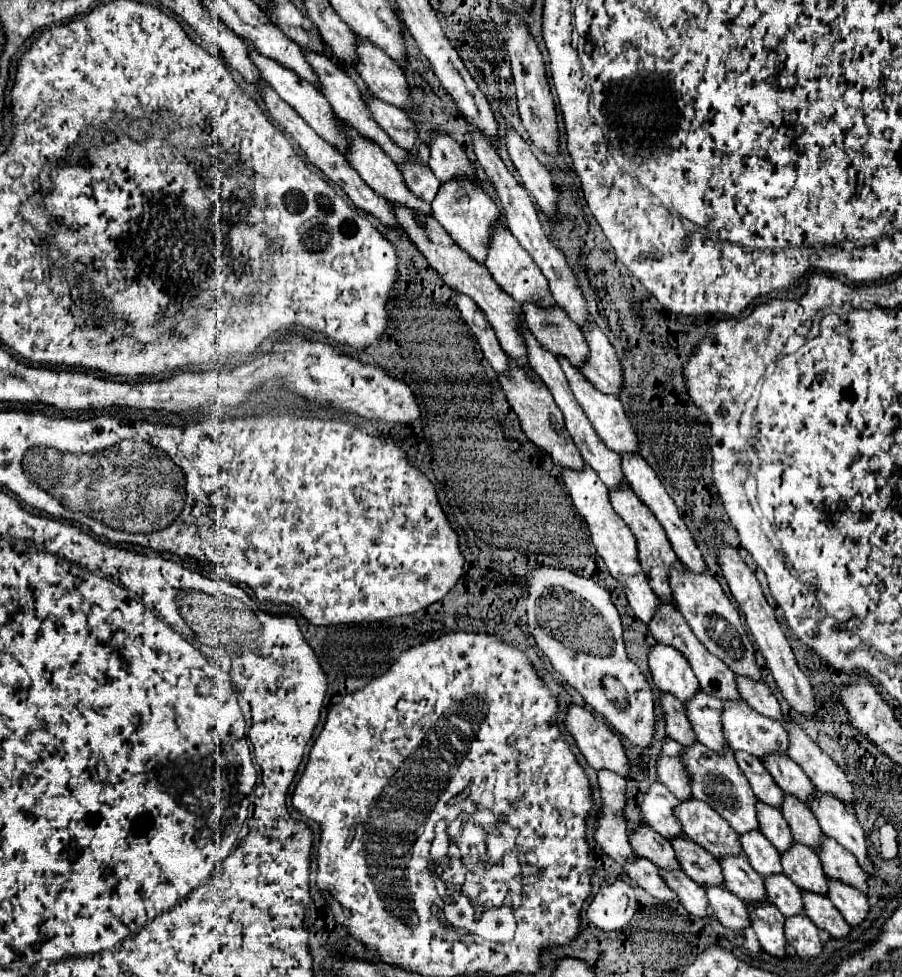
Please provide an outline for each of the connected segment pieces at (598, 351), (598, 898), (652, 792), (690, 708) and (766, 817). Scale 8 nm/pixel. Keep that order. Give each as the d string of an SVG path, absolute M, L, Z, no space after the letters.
M589 323L583 331L587 343L589 343L589 359L583 365L583 375L603 393L619 395L623 389L623 371L621 363L615 355L615 349L611 347L609 339L599 331L595 323Z
M618 880L599 890L587 909L587 917L604 931L618 931L631 921L635 911L637 899L633 887Z
M653 783L643 795L641 811L649 827L653 827L665 839L675 839L683 835L681 823L673 813L677 805L679 799L675 799L675 795L671 795L667 787L663 787L663 783Z
M699 691L693 701L685 703L685 707L687 707L689 721L693 725L693 731L697 735L697 741L703 743L711 751L723 753L729 747L725 743L723 723L721 723L723 703L715 699L713 695Z
M757 803L757 817L761 823L761 833L773 843L773 847L779 853L787 851L787 847L791 847L791 843L795 843L793 835L789 831L789 825L783 819L779 809L765 805L765 803Z

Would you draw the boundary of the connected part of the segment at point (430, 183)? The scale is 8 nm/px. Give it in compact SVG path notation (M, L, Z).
M411 161L411 165L403 165L401 167L401 173L405 177L405 183L407 187L423 201L431 203L431 199L435 199L437 195L437 189L439 189L439 181L433 177L431 169L429 167L423 167L423 165L417 165Z

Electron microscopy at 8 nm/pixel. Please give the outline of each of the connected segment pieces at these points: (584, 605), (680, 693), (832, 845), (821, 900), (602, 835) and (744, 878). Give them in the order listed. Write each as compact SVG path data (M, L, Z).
M541 567L533 571L529 577L529 631L537 641L537 647L549 657L555 671L559 671L569 685L573 685L587 705L591 705L599 715L607 719L607 723L619 731L623 737L627 737L637 747L651 747L653 735L655 735L655 697L653 689L647 683L647 677L641 673L641 669L631 663L631 659L625 653L623 643L623 629L621 619L611 603L611 597L605 589L601 589L593 579L579 577L571 571L563 569L549 569Z
M657 643L649 653L649 669L655 687L663 693L675 695L683 703L699 691L699 681L695 679L691 665L675 647Z
M829 837L823 839L819 857L821 857L823 871L827 873L827 877L839 879L841 883L847 883L867 895L865 871L859 869L857 859L853 855L847 855L847 851L843 851L843 847L839 843L835 843L835 839L829 839Z
M803 891L803 903L805 903L805 915L815 923L815 927L827 931L835 939L843 939L849 935L851 927L843 919L843 915L835 909L835 905L821 895Z
M599 771L599 785L603 797L603 811L597 823L595 839L603 851L617 863L635 861L635 851L629 845L629 829L625 819L625 779L611 771Z
M745 855L725 857L719 861L725 877L725 887L735 893L743 903L765 903L767 893L763 891L763 877L753 871Z

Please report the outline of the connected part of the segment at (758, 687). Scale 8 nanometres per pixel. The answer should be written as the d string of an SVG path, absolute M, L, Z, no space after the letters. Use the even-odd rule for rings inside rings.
M735 675L735 681L739 685L739 693L741 693L741 699L751 705L755 711L759 711L761 715L767 715L769 719L777 719L781 721L783 719L783 713L781 713L781 705L779 701L775 699L773 691L765 685L765 683L757 683L757 681L751 681L747 677L737 677Z

